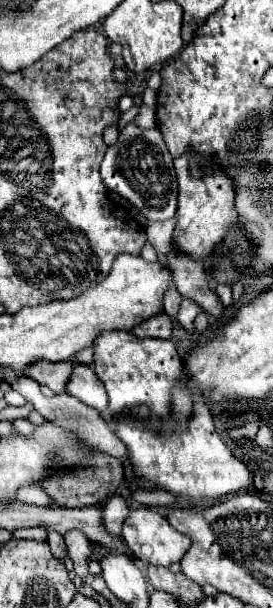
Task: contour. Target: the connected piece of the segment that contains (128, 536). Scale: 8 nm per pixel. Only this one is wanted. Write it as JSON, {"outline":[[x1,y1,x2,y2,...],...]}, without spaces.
{"outline":[[150,507,130,509,130,515,124,521,122,539,136,559,140,559,144,563,152,563,152,565,162,565,162,567,168,567,170,563,180,561,182,555,186,553,186,549,190,547,190,539,186,535,178,533,160,511,150,509]]}

